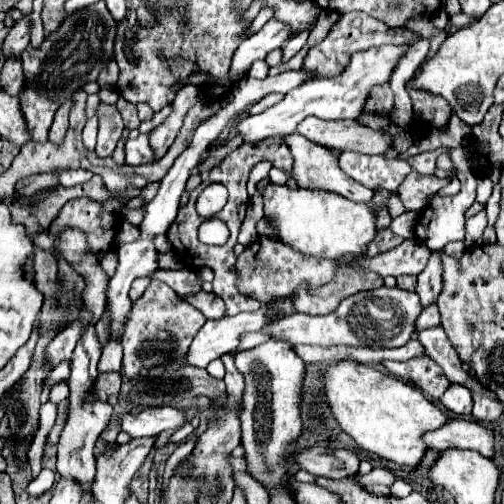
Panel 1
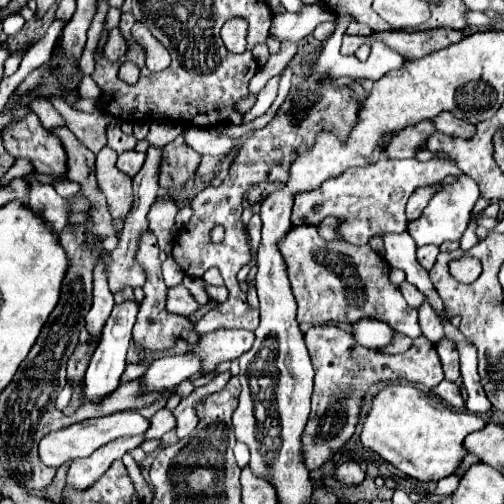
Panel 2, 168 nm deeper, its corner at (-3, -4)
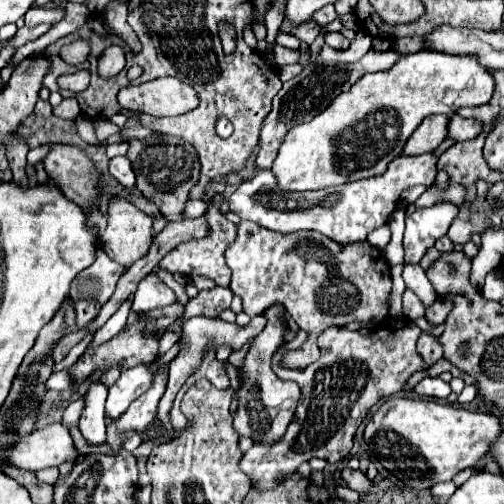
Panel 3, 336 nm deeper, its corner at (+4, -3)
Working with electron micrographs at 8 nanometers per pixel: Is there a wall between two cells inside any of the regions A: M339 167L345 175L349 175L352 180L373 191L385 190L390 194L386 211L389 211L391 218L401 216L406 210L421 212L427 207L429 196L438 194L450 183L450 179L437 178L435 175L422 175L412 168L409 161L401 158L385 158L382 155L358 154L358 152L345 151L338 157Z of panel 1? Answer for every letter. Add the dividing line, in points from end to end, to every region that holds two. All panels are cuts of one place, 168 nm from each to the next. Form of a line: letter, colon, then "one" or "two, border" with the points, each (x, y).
A: two, border (414, 170), (405, 177), (397, 189), (405, 211)

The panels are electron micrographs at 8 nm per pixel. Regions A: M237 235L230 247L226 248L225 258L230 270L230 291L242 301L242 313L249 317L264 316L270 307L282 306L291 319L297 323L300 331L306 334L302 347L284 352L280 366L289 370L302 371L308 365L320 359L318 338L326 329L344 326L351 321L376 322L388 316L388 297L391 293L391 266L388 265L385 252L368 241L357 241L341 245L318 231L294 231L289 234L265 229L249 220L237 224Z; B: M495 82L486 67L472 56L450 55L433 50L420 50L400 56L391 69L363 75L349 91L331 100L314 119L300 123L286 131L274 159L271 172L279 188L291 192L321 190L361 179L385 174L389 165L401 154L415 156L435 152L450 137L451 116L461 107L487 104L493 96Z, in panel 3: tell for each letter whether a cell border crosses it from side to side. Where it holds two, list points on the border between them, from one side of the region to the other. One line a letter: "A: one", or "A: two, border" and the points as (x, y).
A: one
B: two, border (450, 116), (442, 113), (429, 114), (408, 137), (402, 150), (403, 153)

